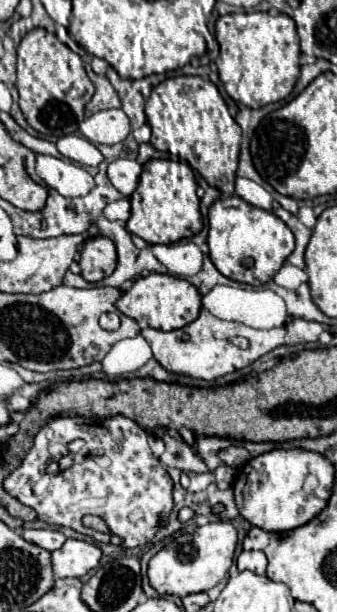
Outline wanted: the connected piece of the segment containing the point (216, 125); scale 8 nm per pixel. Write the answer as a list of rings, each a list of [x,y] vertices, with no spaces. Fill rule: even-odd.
[[[174,76],[152,88],[146,102],[146,118],[152,130],[150,144],[176,158],[182,158],[210,186],[234,194],[234,180],[240,154],[242,128],[230,116],[218,88],[204,76]],[[178,136],[178,140],[176,140]]]

